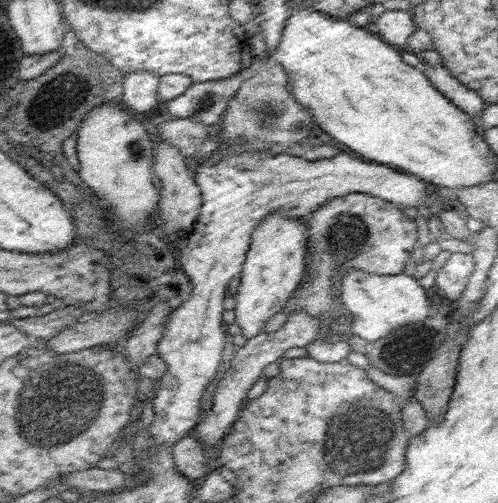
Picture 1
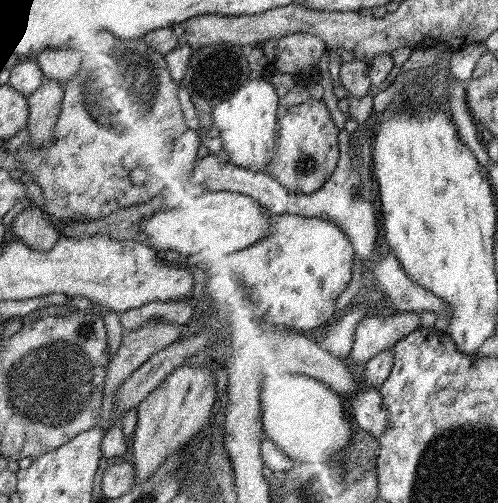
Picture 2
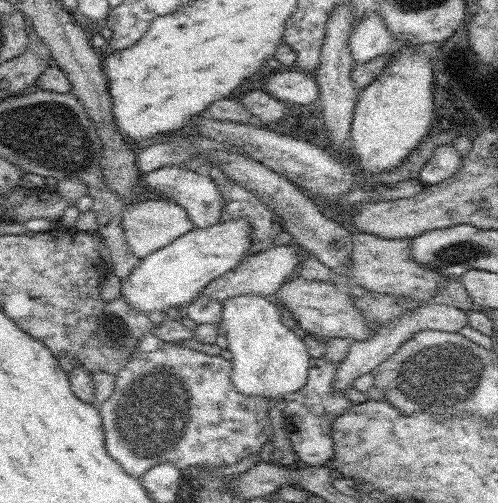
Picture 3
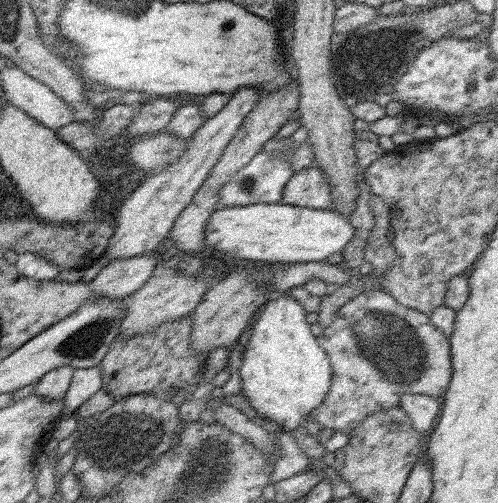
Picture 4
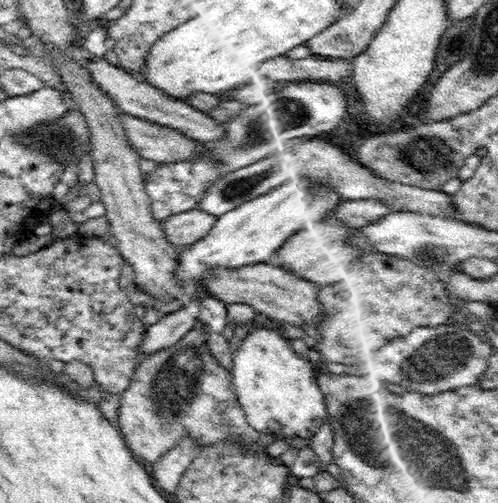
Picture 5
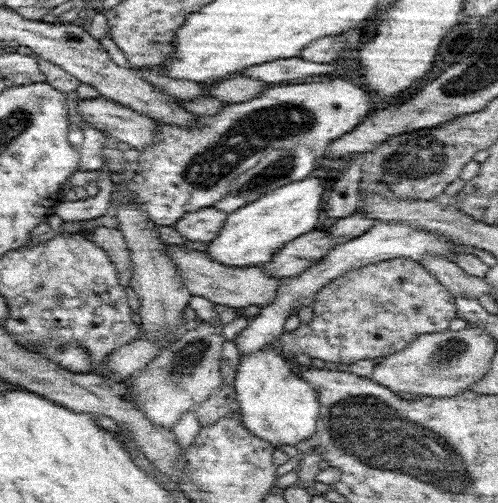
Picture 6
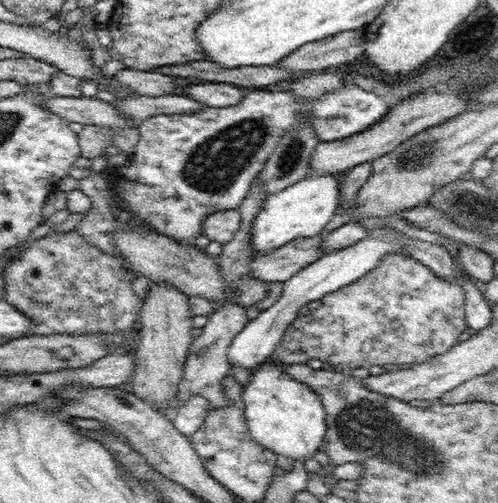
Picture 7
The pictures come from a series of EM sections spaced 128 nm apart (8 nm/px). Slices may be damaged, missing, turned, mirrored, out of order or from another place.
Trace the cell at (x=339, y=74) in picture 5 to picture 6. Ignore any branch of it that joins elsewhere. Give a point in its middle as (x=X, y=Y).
(x=283, y=70)

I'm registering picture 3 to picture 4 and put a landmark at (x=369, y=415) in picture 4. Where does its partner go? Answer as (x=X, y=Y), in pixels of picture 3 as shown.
(x=213, y=451)

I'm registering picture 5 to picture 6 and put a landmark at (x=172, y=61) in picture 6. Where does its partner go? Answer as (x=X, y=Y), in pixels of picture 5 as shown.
(x=177, y=68)

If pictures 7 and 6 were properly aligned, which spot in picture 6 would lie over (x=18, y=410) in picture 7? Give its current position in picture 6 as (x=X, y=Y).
(x=23, y=408)

